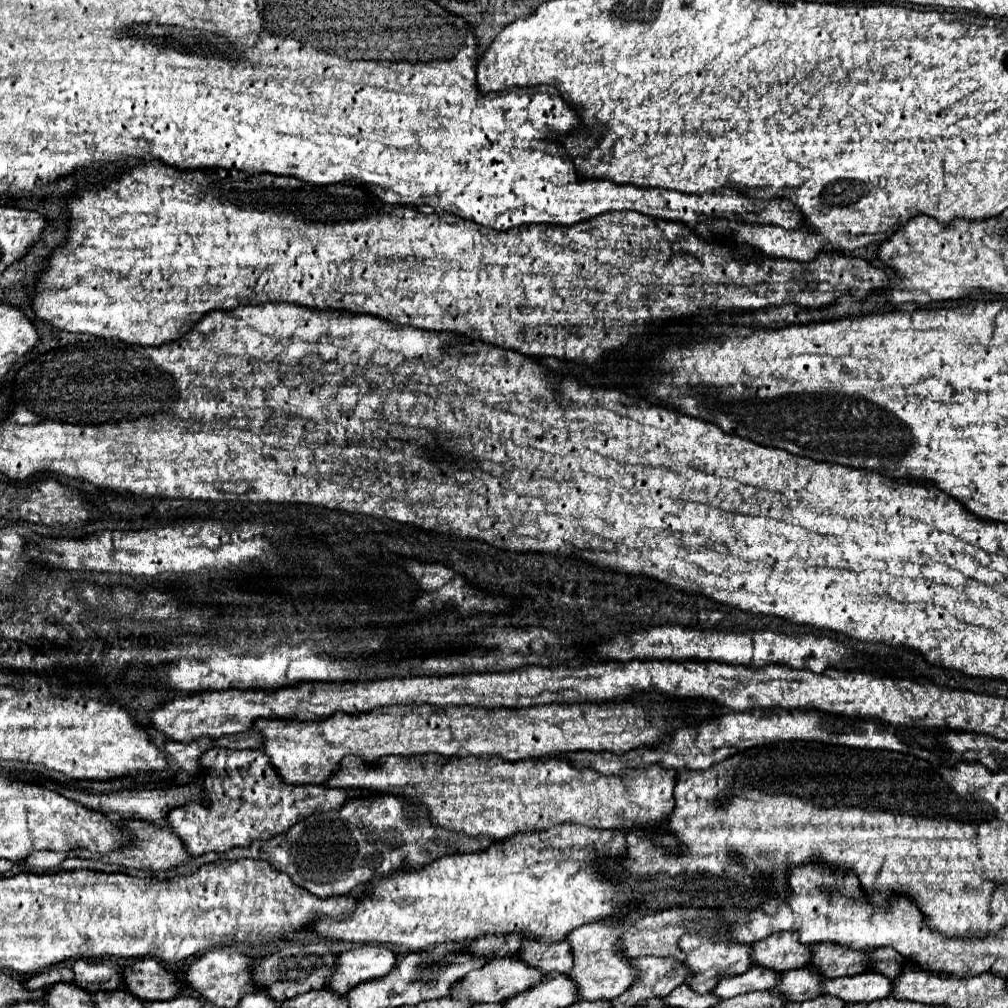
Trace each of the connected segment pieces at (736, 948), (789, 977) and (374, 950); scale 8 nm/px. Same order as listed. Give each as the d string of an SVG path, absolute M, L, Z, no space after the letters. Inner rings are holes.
M728 927L718 929L718 941L710 941L710 937L700 935L700 933L686 933L682 935L682 941L678 941L678 947L682 947L682 951L686 953L686 961L684 967L688 969L688 979L686 985L694 991L694 993L710 993L716 983L722 977L728 975L738 975L744 973L752 967L752 959L750 959L750 945L740 945L740 943L730 943L728 941Z
M792 969L782 973L782 983L774 987L776 995L786 995L788 1001L808 1001L820 995L822 977L812 973L812 969Z
M360 945L338 955L334 961L334 975L326 987L344 995L358 983L388 975L394 965L396 955L386 945Z

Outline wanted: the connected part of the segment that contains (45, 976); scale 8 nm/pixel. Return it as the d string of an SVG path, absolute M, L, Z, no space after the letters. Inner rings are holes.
M48 967L46 971L40 971L40 973L34 973L32 977L28 977L28 981L24 981L24 987L28 989L44 989L44 987L50 987L54 983L70 983L74 977L74 973L66 967Z

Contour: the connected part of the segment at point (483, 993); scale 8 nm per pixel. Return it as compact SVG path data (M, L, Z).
M500 957L500 959L492 959L490 963L486 963L486 967L478 971L470 971L466 979L460 979L454 985L454 991L450 993L450 997L470 1001L470 1003L500 1003L510 995L516 995L534 987L534 983L538 983L540 979L542 979L542 973L538 969L524 965L516 957Z

